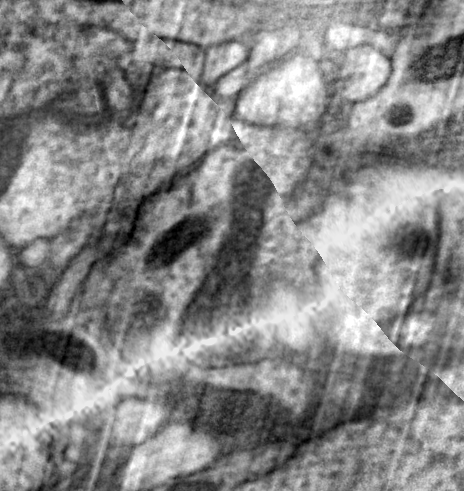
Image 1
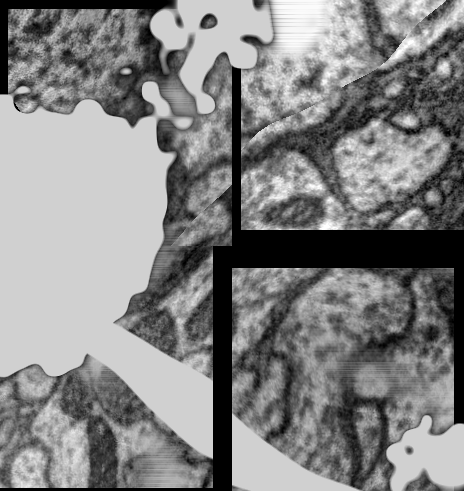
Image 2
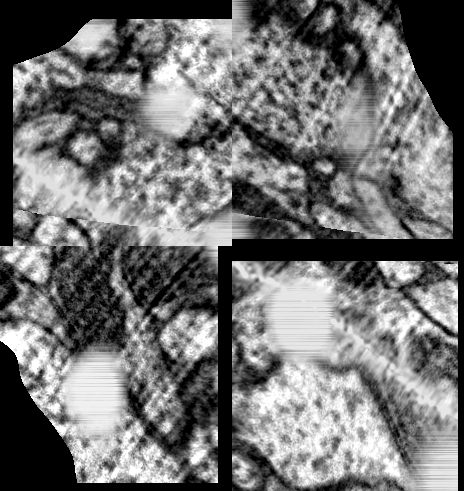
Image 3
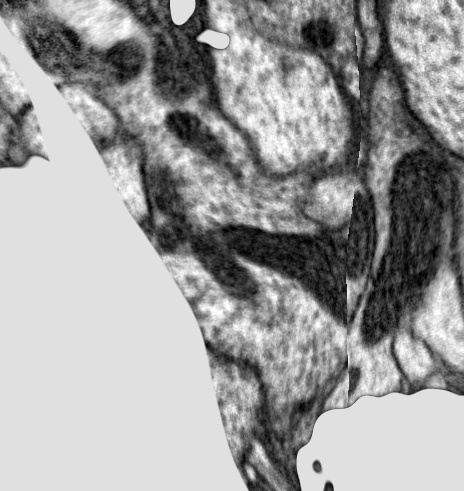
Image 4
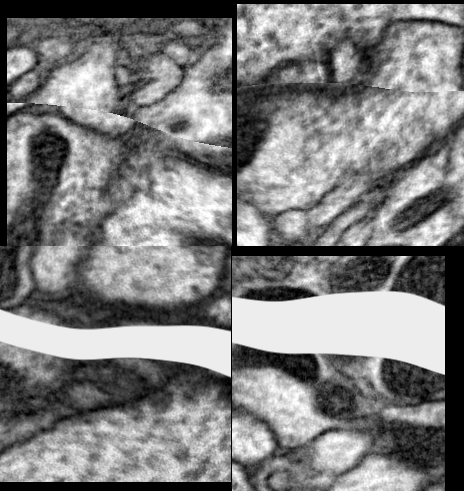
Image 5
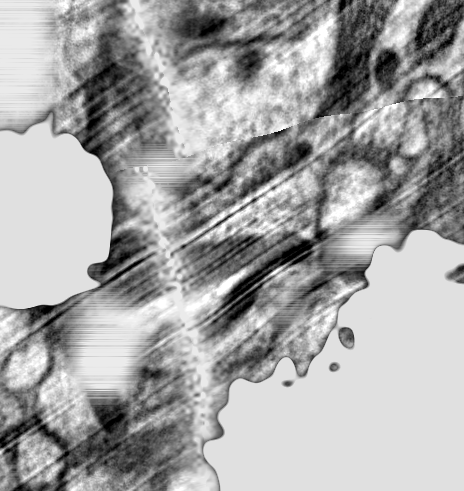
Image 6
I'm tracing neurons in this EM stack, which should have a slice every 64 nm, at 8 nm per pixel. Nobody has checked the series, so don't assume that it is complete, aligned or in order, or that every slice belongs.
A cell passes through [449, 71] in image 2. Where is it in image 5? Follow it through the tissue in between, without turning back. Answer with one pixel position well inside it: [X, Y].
[178, 52]

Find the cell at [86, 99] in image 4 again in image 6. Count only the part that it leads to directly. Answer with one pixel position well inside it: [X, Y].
[381, 121]

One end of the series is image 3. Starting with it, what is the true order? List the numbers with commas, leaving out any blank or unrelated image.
3, 4, 6, 1, 5, 2

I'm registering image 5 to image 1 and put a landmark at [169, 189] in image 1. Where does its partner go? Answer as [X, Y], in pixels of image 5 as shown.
[426, 155]

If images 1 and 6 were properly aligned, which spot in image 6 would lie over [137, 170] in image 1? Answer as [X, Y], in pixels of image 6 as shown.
[297, 353]

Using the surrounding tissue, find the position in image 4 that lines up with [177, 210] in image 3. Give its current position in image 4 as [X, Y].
[293, 310]

